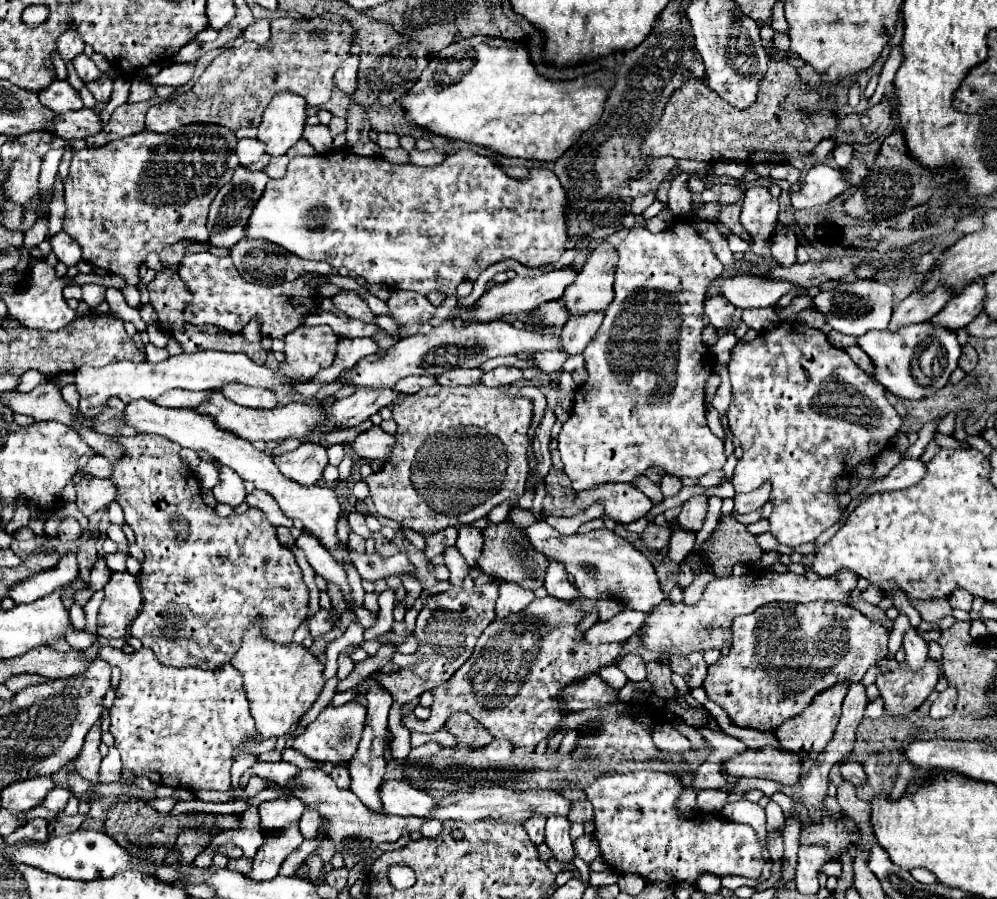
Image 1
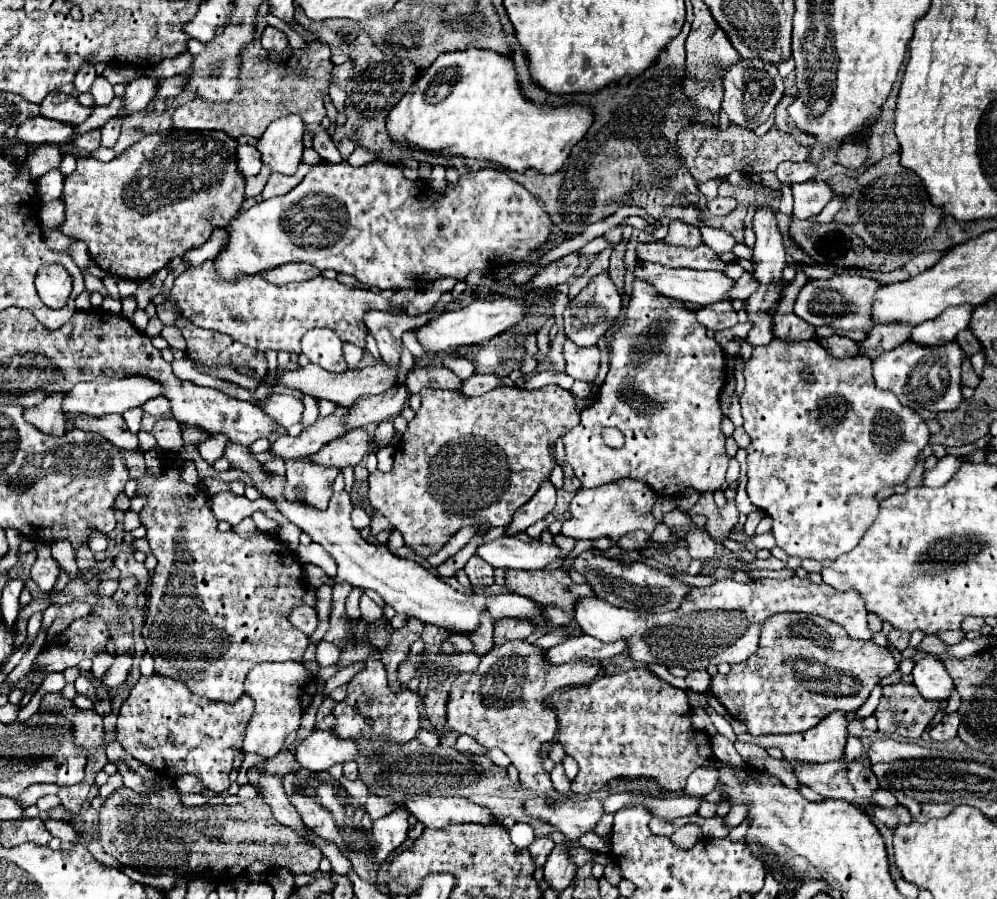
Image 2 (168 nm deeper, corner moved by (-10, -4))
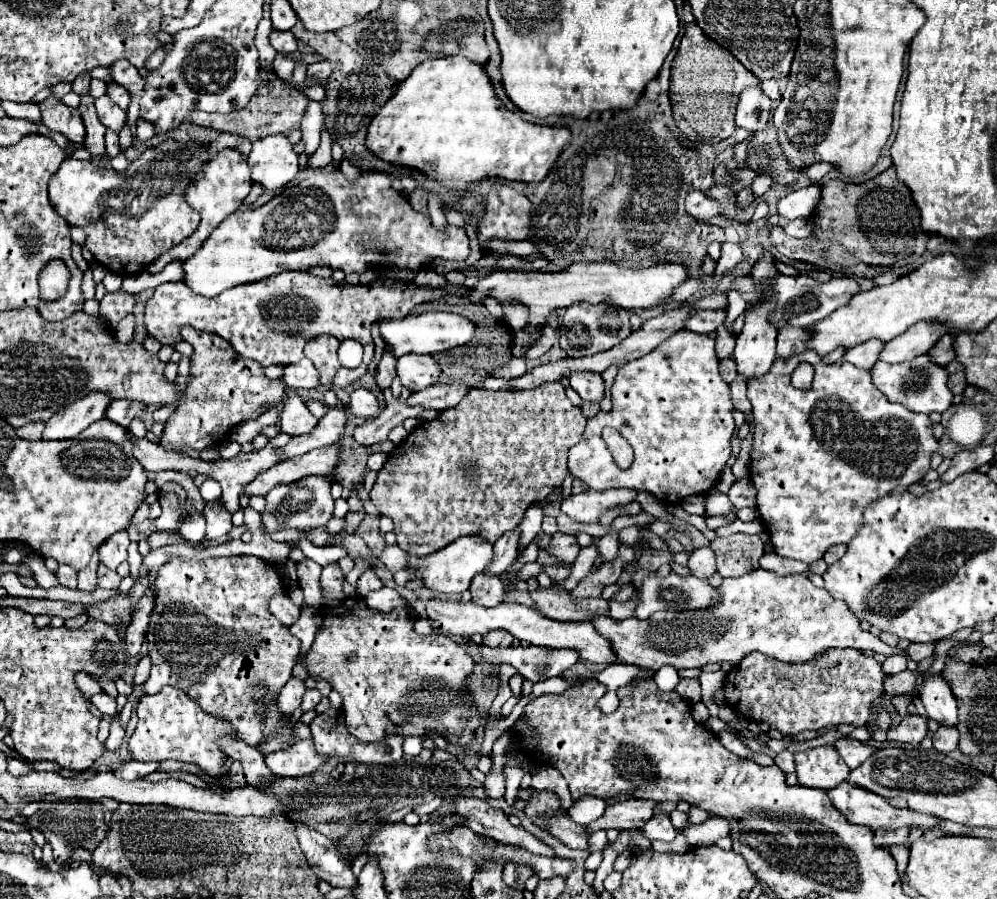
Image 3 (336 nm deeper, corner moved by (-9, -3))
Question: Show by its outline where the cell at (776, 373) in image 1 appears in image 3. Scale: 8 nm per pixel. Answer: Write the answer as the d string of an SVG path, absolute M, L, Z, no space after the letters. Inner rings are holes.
M813 351L795 355L785 363L775 359L769 375L761 383L747 383L747 395L753 403L755 423L749 475L757 489L757 511L775 553L803 563L815 563L829 547L849 543L857 527L861 527L861 511L865 505L891 493L895 487L919 483L929 471L931 455L939 447L927 415L889 403L873 385L869 371L861 371L845 361L825 365ZM799 363L811 363L815 369L811 389L807 391L791 385L791 375Z

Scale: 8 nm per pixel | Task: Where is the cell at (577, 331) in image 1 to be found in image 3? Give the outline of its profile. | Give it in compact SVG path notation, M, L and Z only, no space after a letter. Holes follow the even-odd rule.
M573 373L569 377L569 383L571 387L579 393L579 397L583 401L589 401L589 403L599 403L603 397L605 397L605 391L603 391L603 379L599 373Z

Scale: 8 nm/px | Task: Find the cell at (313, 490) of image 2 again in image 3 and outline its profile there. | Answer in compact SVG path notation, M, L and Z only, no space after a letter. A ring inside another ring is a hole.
M309 477L301 479L301 483L289 483L289 487L275 487L265 497L267 505L261 511L261 523L263 527L273 531L283 529L297 529L297 531L311 531L317 527L323 527L333 517L333 497L329 493L331 481L327 477Z

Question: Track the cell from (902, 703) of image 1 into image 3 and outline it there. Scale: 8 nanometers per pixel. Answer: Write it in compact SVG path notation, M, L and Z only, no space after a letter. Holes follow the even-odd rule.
M907 715L899 723L899 727L887 731L887 739L889 741L911 743L913 747L917 747L923 741L925 735L927 735L927 719L919 717L919 715Z

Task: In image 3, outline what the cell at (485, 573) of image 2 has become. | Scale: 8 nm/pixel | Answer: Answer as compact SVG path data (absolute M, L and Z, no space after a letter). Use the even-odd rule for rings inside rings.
M479 573L479 575L473 579L469 591L471 591L471 601L477 603L477 605L483 605L483 607L495 607L495 605L499 605L499 603L503 601L503 597L505 597L505 585L503 585L503 581L501 581L499 577L495 577L495 575L489 577L489 575Z

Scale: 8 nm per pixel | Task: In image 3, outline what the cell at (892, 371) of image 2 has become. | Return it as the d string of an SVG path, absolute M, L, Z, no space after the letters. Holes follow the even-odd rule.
M921 355L909 363L901 365L891 365L877 361L875 367L871 369L871 377L875 387L891 401L891 403L901 403L911 411L917 413L931 413L931 411L947 411L951 407L953 393L947 387L947 371L939 365L935 365L927 355Z

